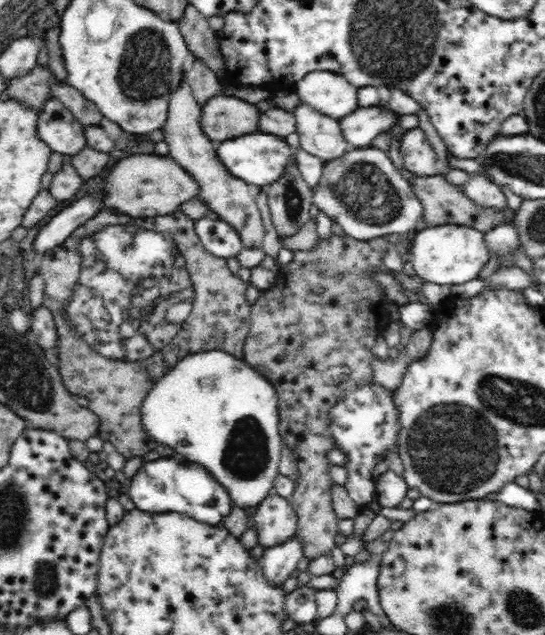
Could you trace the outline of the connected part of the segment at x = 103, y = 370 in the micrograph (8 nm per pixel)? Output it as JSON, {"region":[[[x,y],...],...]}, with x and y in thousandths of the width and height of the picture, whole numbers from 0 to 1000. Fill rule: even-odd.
{"region":[[[202,329],[182,332],[116,383],[77,398],[70,430],[84,449],[79,482],[95,491],[101,506],[108,553],[101,573],[116,606],[136,625],[161,627],[161,644],[183,658],[180,688],[202,696],[233,724],[288,707],[261,671],[261,635],[283,605],[332,564],[404,550],[448,564],[446,540],[461,501],[461,480],[451,471],[455,446],[418,422],[415,406],[389,402],[371,387],[360,373],[358,346],[332,331],[308,345],[246,345]],[[297,458],[301,474],[286,477],[279,468],[294,466]]]}

